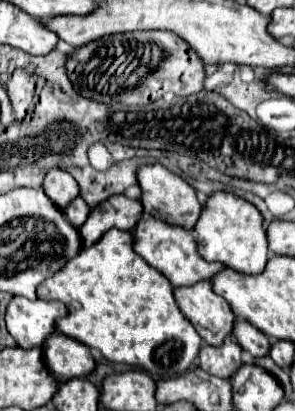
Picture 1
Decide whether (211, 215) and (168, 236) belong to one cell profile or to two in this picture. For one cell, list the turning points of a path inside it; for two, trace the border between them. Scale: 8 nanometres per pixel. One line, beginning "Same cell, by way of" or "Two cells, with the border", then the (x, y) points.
Two cells, with the border (193, 232), (198, 244), (199, 254), (204, 259), (206, 259), (206, 261), (217, 261), (223, 263), (225, 265), (225, 268)

